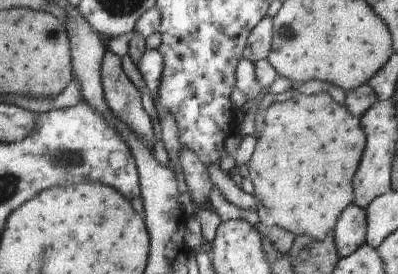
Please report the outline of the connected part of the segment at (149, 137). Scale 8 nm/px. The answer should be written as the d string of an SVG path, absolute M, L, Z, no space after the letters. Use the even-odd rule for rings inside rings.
M111 49L103 60L103 86L111 108L123 122L127 122L149 144L157 139L155 126L145 110L142 90L131 80L124 67L122 56Z

